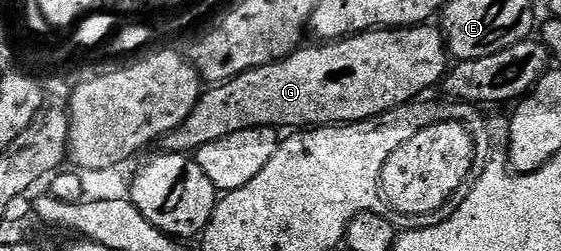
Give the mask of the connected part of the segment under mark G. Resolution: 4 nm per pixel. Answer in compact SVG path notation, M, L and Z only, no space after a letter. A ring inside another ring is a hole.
M428 23L408 28L358 32L355 36L321 42L316 46L318 48L298 47L283 60L252 68L239 74L234 80L226 80L223 84L202 91L195 110L187 114L187 118L174 132L167 133L163 138L164 151L193 154L197 149L207 146L207 142L219 142L219 138L227 138L231 134L239 134L239 130L252 128L312 130L318 126L354 124L360 120L370 120L372 116L381 116L401 104L424 97L428 88L433 88L436 84L438 87L444 81L447 71L447 45L444 35L440 27L430 26Z

